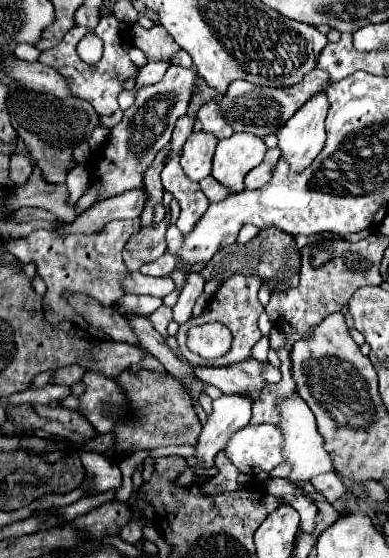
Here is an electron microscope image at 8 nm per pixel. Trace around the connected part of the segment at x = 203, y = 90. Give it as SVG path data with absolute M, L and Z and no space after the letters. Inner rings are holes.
M198 83L198 91L194 93L196 97L192 97L192 103L190 103L190 109L188 109L188 115L196 121L198 117L198 109L202 107L202 103L208 103L208 101L216 101L218 99L218 91L212 91L212 87L208 87L206 83Z

